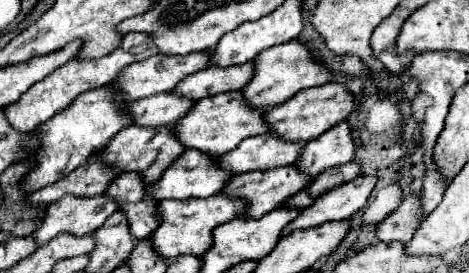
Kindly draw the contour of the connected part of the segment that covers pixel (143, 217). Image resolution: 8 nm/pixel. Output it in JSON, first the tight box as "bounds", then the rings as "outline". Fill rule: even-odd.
{"bounds":[103,176,157,240],"outline":[[[117,176],[103,192],[103,196],[115,200],[119,210],[125,212],[129,232],[137,240],[149,236],[151,228],[155,228],[155,220],[151,220],[151,208],[155,208],[157,202],[147,200],[143,192],[145,186],[139,184],[139,176]]]}

